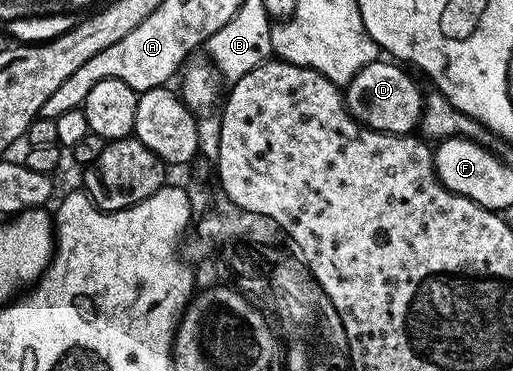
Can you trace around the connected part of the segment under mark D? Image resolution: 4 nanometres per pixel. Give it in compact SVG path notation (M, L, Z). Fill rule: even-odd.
M377 59L362 67L362 71L358 71L343 90L344 105L349 115L358 124L374 131L411 134L420 124L426 96L425 90L420 90L411 75L403 64L392 59Z

